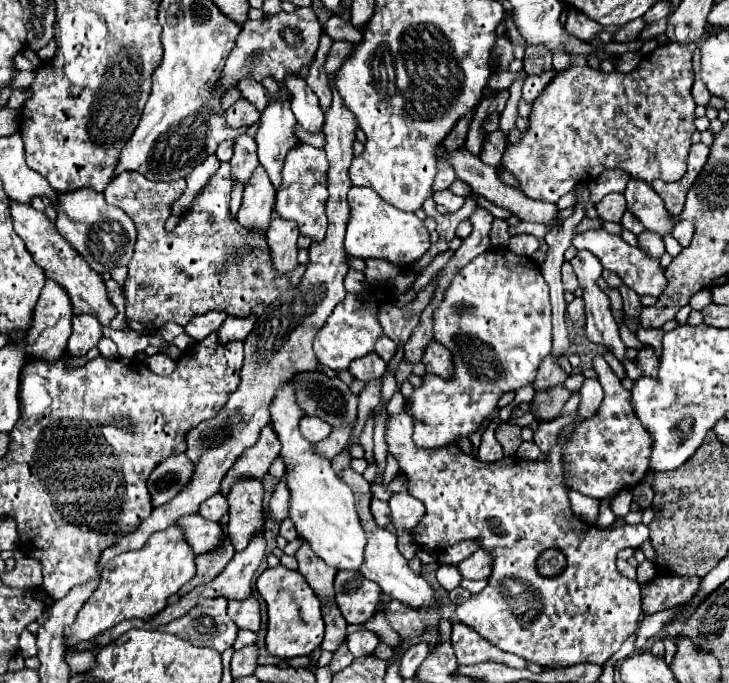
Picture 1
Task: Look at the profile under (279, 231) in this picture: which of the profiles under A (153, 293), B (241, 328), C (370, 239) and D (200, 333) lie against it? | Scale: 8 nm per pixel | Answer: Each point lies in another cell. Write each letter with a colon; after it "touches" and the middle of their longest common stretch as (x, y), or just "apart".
A: touches (270, 259)
B: apart
C: apart
D: apart

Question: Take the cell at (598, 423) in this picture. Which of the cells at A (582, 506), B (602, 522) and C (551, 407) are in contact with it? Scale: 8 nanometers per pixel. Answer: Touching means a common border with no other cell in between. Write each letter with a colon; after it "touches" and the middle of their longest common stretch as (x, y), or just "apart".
A: touches (583, 494)
B: touches (607, 497)
C: apart

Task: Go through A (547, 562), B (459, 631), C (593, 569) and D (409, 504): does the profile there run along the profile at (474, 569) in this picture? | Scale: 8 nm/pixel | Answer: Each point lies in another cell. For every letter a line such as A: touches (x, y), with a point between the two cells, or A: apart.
A: apart
B: apart
C: touches (491, 557)
D: apart

